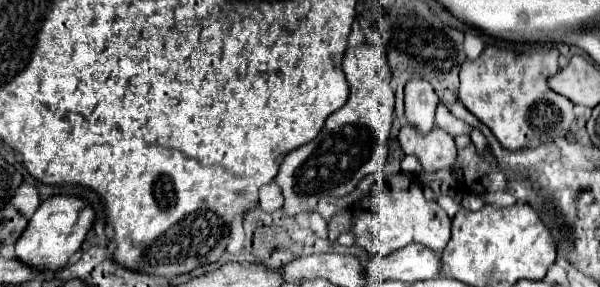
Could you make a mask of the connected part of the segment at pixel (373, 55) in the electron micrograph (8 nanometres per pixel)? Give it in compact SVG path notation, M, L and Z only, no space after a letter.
M364 42L346 50L342 68L350 84L348 102L326 118L324 128L312 142L288 152L280 164L276 182L282 188L284 212L288 216L316 210L320 196L350 194L364 176L374 174L386 162L386 142L394 114L394 92L390 86L392 72L386 54L382 46Z

